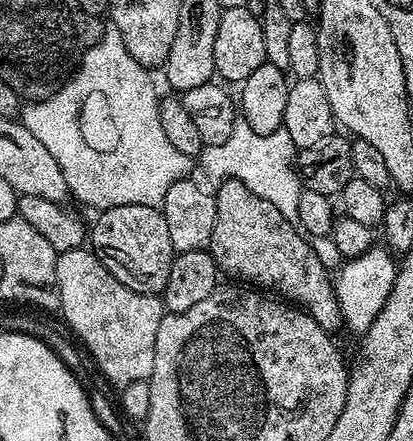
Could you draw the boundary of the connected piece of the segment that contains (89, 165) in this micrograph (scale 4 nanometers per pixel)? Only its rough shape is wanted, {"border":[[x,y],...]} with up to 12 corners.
{"border":[[104,26],[21,124],[93,211],[160,207],[191,158]]}

